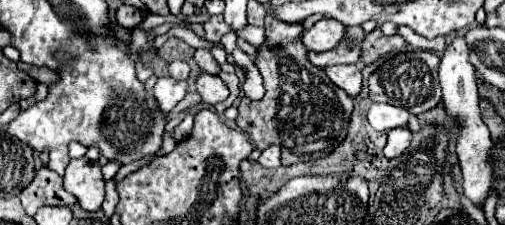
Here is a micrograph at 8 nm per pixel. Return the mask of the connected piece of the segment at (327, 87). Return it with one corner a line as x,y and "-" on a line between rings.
274,16
266,18
266,38
256,52
256,68
262,74
266,94
262,100
250,100
244,96
240,100
238,118
236,118
238,128
250,136
250,140
258,150
266,150
270,144
278,144
282,148
284,166
290,166
296,162
310,162
332,152
334,146
338,146
344,140
350,112
354,110
352,98
344,94
344,90
340,90
338,86
332,86
332,82
328,82
328,76
320,68
312,66
312,62
306,56
304,44
300,42
302,32
304,32
302,24
282,22
282,20
276,20

